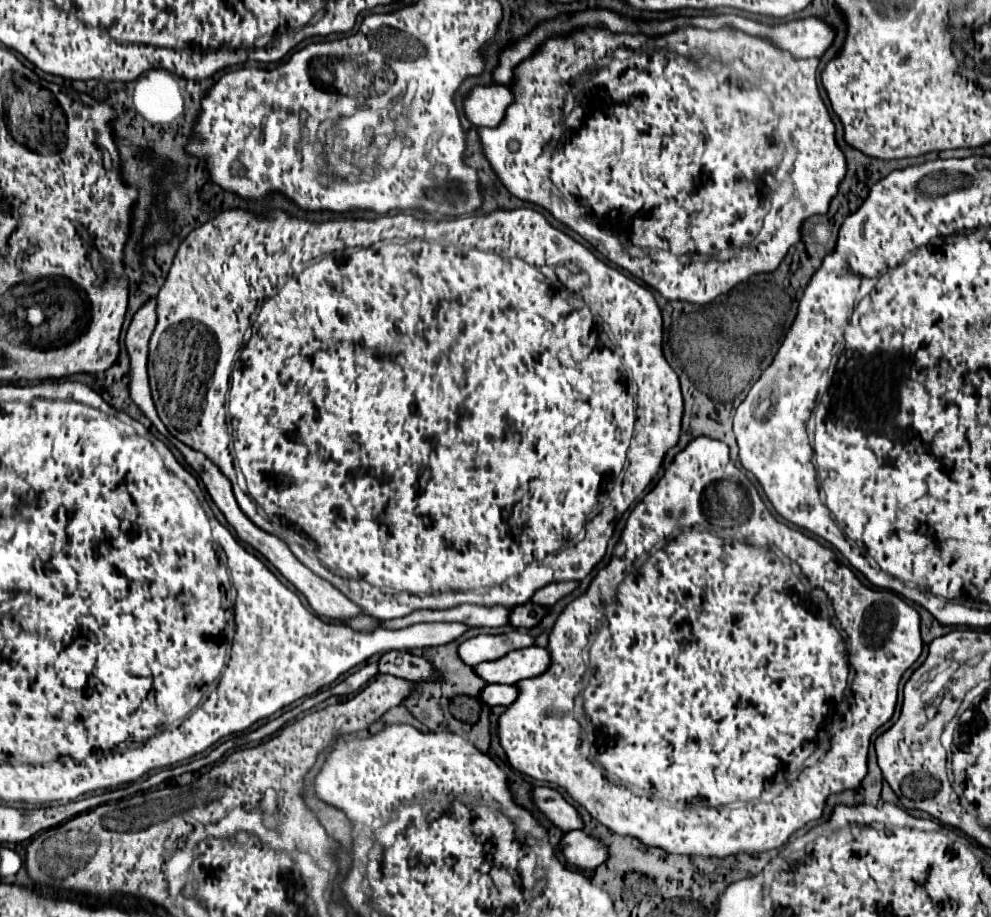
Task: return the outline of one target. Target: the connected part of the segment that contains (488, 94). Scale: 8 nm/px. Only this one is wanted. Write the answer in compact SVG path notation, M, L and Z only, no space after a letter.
M508 85L474 86L462 100L466 118L474 126L498 126L504 118L506 106L512 102L512 92Z

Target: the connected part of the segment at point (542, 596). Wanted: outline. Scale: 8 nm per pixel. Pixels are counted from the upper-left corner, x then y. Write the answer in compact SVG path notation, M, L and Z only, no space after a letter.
M556 582L556 584L546 584L544 588L536 590L536 594L532 596L532 602L534 602L534 604L540 604L540 606L552 606L552 604L556 604L562 596L570 594L576 586L578 586L578 582Z

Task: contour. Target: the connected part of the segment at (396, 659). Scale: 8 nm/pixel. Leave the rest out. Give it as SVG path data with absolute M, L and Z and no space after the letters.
M390 650L380 656L378 674L392 674L412 682L438 680L438 672L424 658L400 650Z

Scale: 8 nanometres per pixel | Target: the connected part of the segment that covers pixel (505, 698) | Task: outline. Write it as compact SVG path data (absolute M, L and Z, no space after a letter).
M488 684L480 692L480 700L488 706L510 706L516 700L516 686Z

